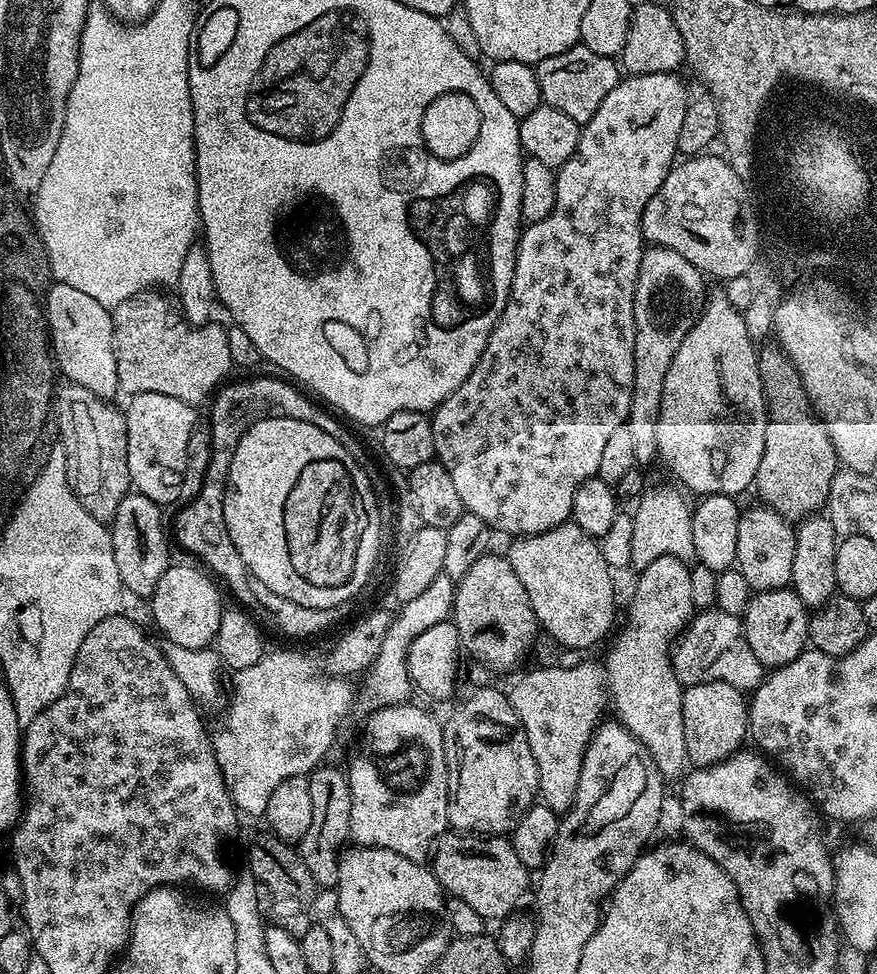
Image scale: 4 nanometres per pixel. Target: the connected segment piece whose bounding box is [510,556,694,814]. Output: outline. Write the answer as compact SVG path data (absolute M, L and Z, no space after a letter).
M673 556L654 558L639 573L636 593L628 608L628 621L608 648L604 664L588 660L569 668L536 668L510 691L514 710L530 742L538 766L539 799L558 814L568 811L578 790L578 774L586 746L605 715L608 696L615 719L650 750L665 781L679 781L689 767L682 730L685 685L674 674L670 649L694 615L690 598L691 567Z

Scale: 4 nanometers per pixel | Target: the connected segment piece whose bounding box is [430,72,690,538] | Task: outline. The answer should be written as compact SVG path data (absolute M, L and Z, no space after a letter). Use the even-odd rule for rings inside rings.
M676 72L625 75L620 84L614 86L610 94L606 94L606 99L602 101L602 106L598 106L594 118L590 118L590 122L581 127L580 141L574 154L556 172L554 210L550 210L550 214L546 214L542 222L529 224L521 231L508 304L496 320L482 358L478 358L474 370L470 370L466 382L462 382L462 386L458 386L458 390L454 390L454 394L450 394L450 398L442 401L440 407L431 413L435 459L446 466L446 470L450 470L450 478L462 498L464 510L478 514L478 518L482 518L482 522L486 522L497 533L509 532L509 537L523 538L569 523L574 494L578 494L578 486L582 486L582 482L596 476L606 438L610 438L610 433L616 427L628 422L630 398L634 390L634 290L638 282L638 266L646 247L642 214L646 210L646 202L650 202L658 186L666 182L666 174L672 169L678 156L678 134L682 130L682 118L686 118L690 99L690 92L684 89L684 84L678 77Z

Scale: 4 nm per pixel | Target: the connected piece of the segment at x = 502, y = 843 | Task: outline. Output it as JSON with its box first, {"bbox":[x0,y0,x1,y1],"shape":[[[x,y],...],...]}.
{"bbox":[430,830,530,922],"shape":[[[449,830],[436,841],[430,867],[449,897],[467,902],[488,922],[517,911],[516,903],[523,898],[530,876],[530,869],[514,854],[511,839],[500,834],[461,834]]]}

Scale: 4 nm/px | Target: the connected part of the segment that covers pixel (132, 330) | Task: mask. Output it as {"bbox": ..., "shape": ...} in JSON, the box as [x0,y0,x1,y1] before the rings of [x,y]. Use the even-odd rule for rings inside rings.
{"bbox":[111,290,233,406],"shape":[[[160,290],[139,292],[137,296],[126,298],[126,302],[111,309],[112,325],[114,326],[112,345],[116,347],[120,392],[123,395],[126,394],[125,397],[128,398],[147,392],[166,394],[170,398],[178,398],[182,402],[196,406],[208,391],[211,393],[213,389],[223,385],[229,379],[228,371],[233,371],[228,328],[225,325],[216,324],[217,322],[209,322],[199,326],[189,324],[184,319],[179,307],[173,301],[171,304],[162,293],[163,291]]]}

